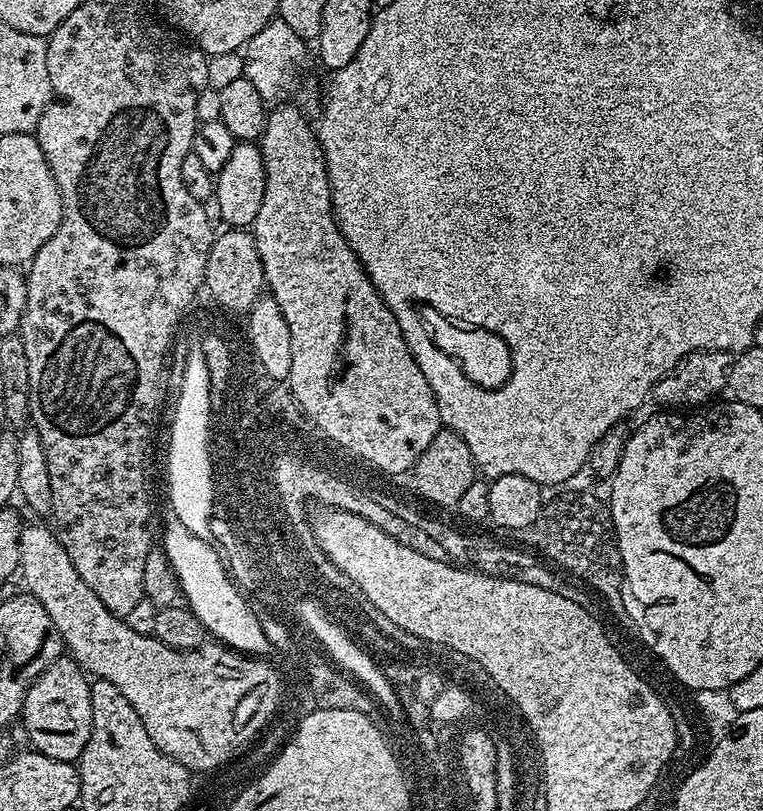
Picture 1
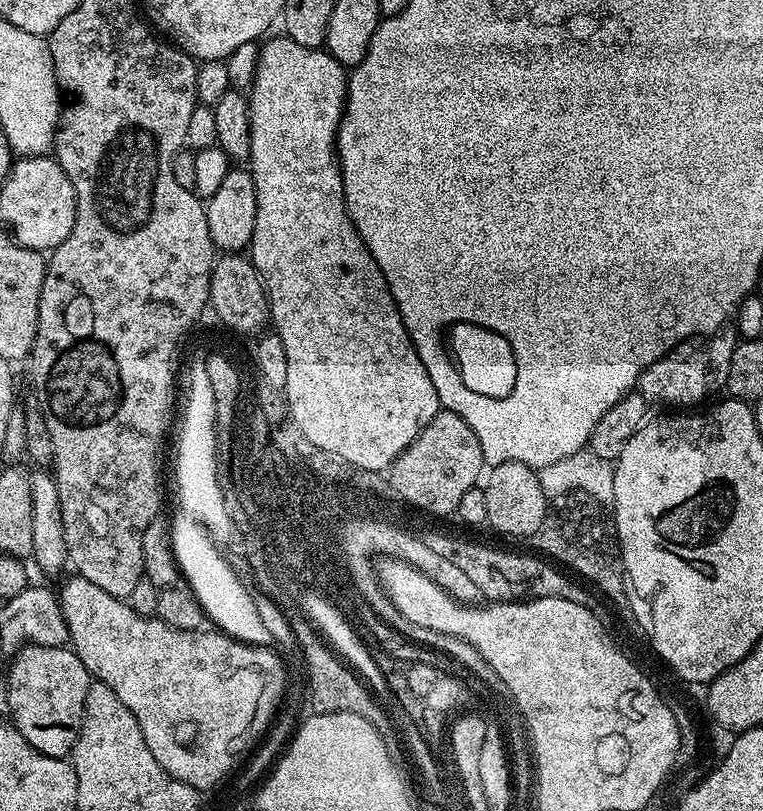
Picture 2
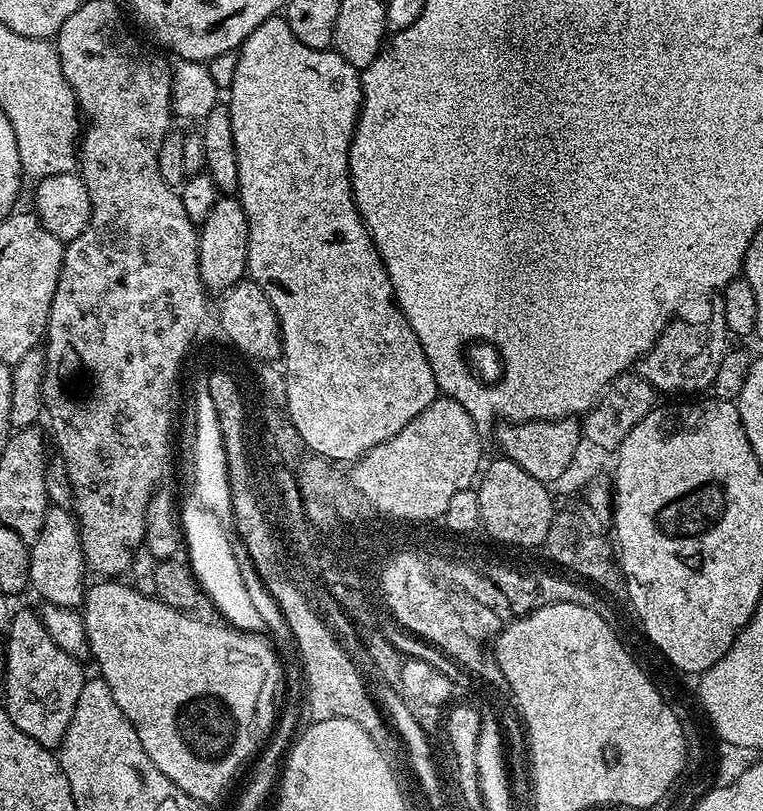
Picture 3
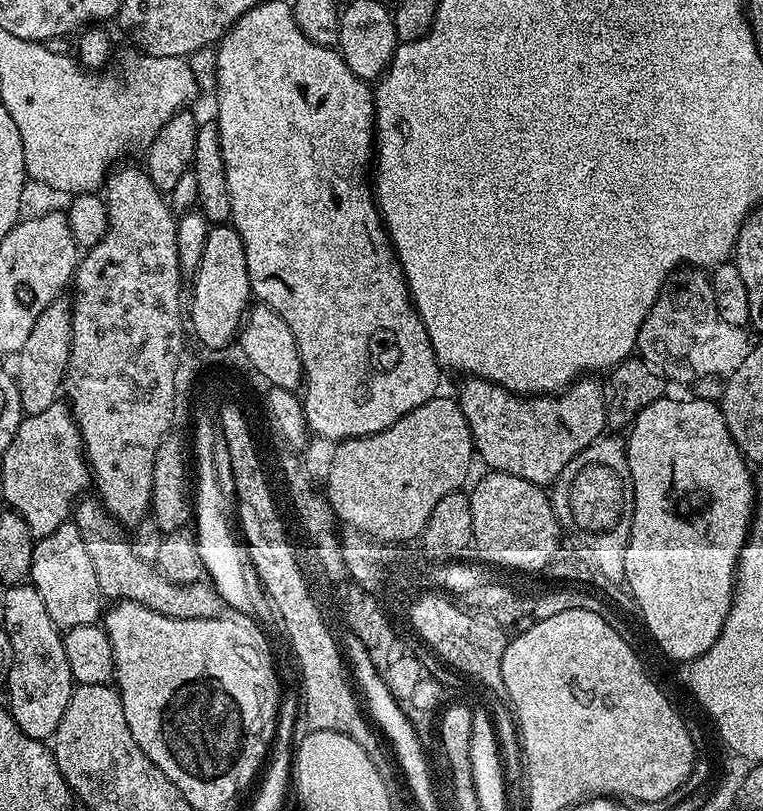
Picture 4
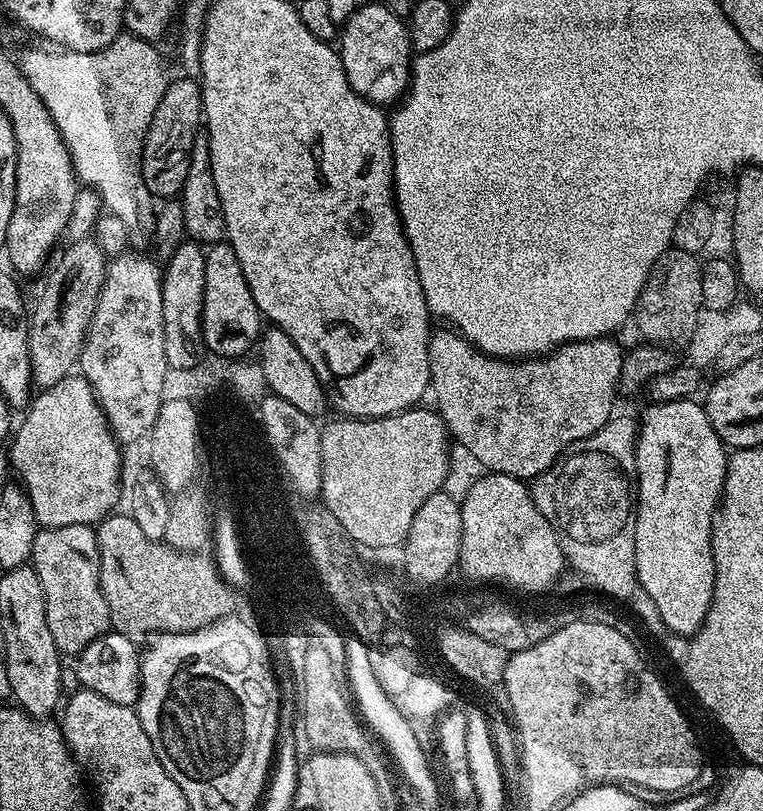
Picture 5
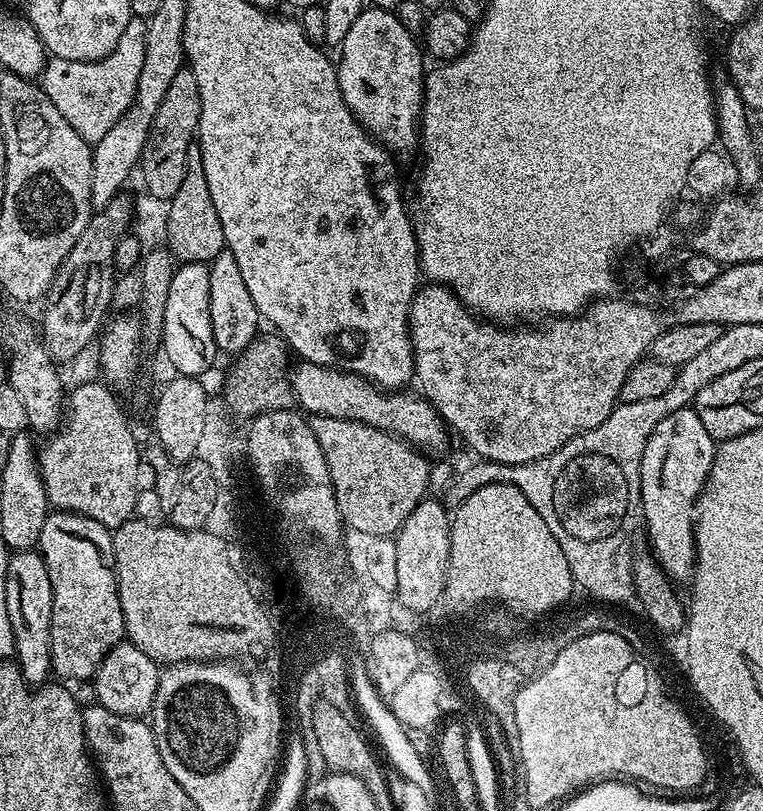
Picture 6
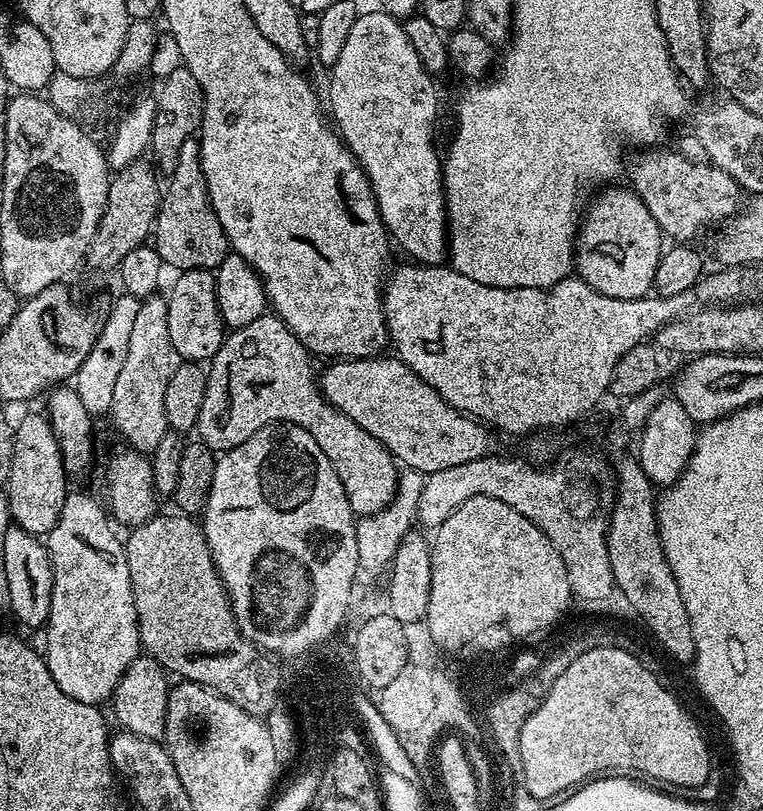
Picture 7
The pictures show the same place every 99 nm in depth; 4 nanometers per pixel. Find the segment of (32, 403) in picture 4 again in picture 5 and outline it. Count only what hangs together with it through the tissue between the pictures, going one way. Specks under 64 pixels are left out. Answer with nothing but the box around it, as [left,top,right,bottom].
[28,239,106,390]

